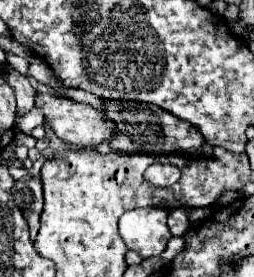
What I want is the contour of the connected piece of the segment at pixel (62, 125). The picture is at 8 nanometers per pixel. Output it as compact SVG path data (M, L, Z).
M36 95L36 107L40 107L46 113L46 123L54 129L54 133L76 147L98 147L102 141L108 141L114 137L114 129L106 125L106 115L90 105L76 103L58 95Z

